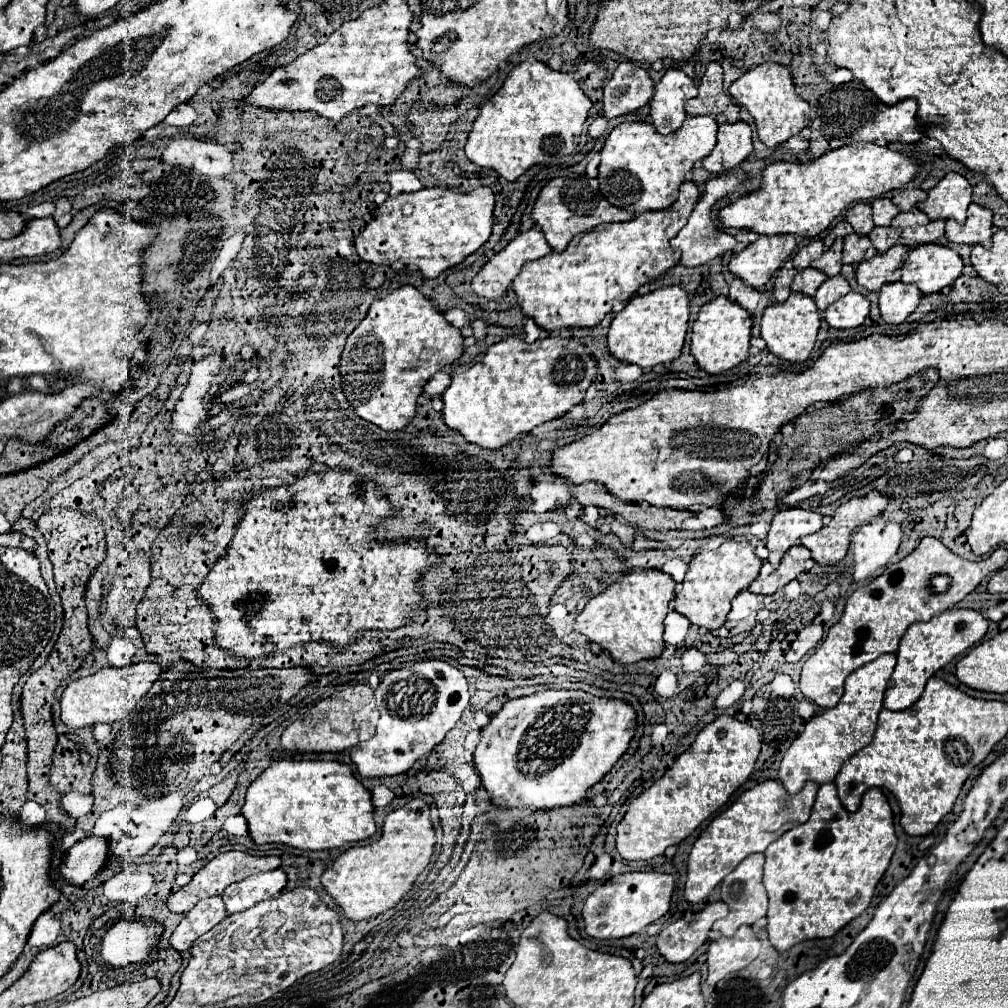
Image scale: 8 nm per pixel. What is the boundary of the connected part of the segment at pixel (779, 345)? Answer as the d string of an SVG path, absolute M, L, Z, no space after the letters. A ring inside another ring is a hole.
M791 292L785 302L775 302L765 308L761 318L761 336L767 342L767 348L785 360L805 362L815 346L817 330L821 326L821 316L815 306L815 300L803 292Z

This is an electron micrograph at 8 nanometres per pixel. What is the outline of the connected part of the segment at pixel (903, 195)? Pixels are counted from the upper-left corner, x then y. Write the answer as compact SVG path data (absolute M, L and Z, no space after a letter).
M901 188L893 194L893 202L901 208L901 210L907 210L907 208L913 208L917 202L925 200L927 192L925 190L919 190L919 188Z

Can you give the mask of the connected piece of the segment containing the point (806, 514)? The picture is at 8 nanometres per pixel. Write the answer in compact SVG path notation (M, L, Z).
M803 508L779 510L767 534L767 550L771 566L777 568L779 560L791 546L799 544L799 540L805 534L813 534L821 526L823 526L823 516L813 510L803 510Z

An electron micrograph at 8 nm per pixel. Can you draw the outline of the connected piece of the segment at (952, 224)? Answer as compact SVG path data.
M971 202L969 210L967 210L965 224L959 224L953 218L949 218L945 222L945 236L949 242L981 244L981 246L989 248L991 246L991 234L993 234L991 226L993 226L991 210Z

